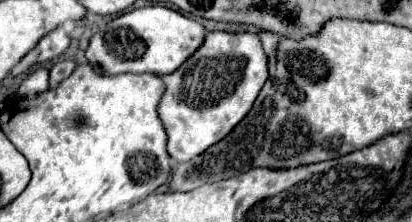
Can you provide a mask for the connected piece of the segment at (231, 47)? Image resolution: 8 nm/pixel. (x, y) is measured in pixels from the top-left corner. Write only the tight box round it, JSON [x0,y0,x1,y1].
[159,32,269,162]

